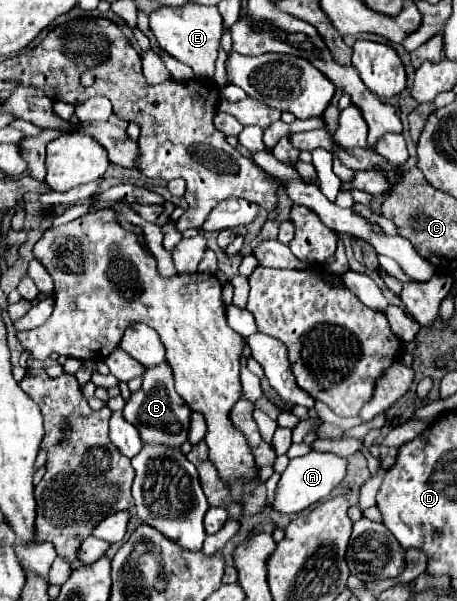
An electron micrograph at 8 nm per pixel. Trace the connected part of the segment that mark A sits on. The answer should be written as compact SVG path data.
M310 452L306 456L292 458L278 482L276 500L272 502L272 506L282 514L296 514L300 510L312 506L314 502L326 498L336 486L342 484L344 476L346 476L346 464L348 464L346 458L336 456L332 452Z

